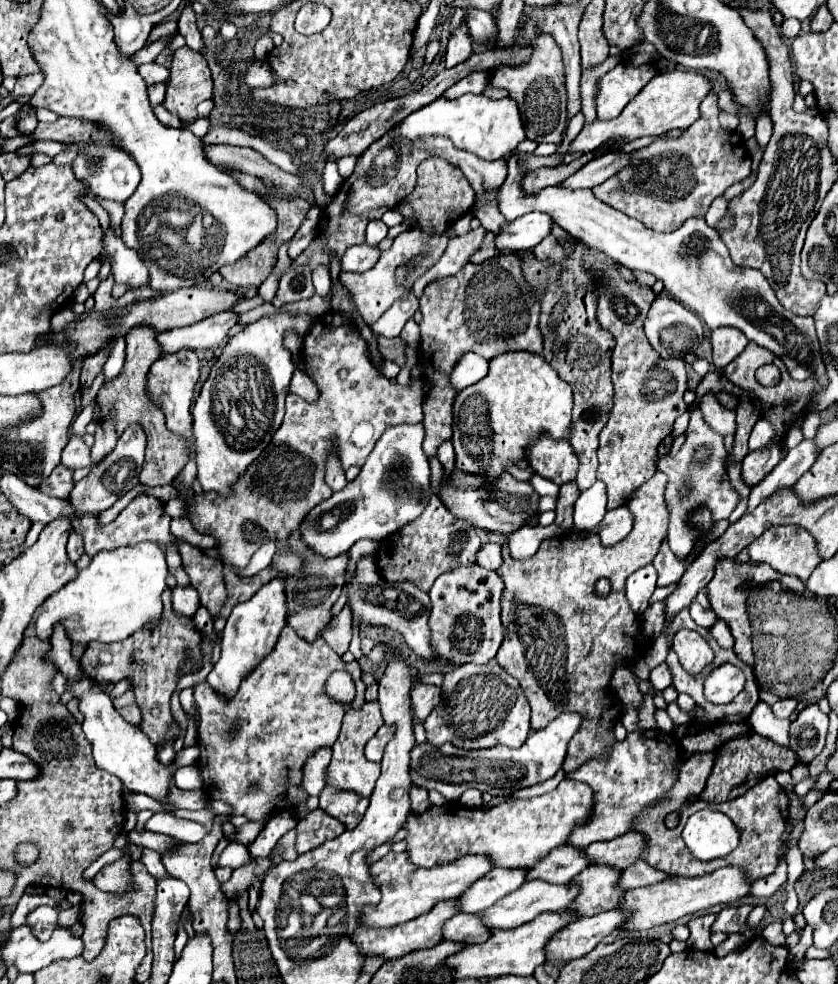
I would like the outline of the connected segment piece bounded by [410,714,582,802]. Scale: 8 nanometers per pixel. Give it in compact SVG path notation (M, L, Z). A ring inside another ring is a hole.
M560 714L546 728L532 732L528 740L520 748L488 748L488 750L462 750L452 744L444 744L444 748L434 748L432 744L418 744L412 750L412 782L426 788L438 790L448 802L456 802L464 790L478 788L480 792L488 792L492 796L504 796L506 792L514 792L526 786L540 784L552 778L566 758L566 746L574 732L580 728L582 718L578 714Z

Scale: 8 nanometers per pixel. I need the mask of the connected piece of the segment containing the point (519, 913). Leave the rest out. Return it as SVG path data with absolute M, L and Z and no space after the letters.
M534 880L534 882L522 884L516 892L510 892L508 896L504 896L502 900L492 904L478 916L486 928L508 930L508 928L516 928L516 926L522 926L522 924L534 920L542 912L558 912L558 910L566 908L574 900L576 894L578 894L578 886L574 886L574 884L546 884L542 880Z

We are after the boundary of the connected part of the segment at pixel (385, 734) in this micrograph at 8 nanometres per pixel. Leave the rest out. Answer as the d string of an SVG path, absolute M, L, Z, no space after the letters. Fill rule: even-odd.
M384 724L384 726L376 732L376 736L366 744L364 756L366 756L370 762L380 762L380 760L382 760L382 752L384 752L384 748L386 748L390 736L394 736L394 728L390 728L390 726Z

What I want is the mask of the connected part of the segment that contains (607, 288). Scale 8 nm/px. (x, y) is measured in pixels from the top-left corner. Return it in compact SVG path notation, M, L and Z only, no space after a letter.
M588 250L582 266L592 274L598 292L596 320L610 330L616 340L612 354L614 408L606 430L600 434L598 480L608 488L608 506L624 506L632 492L650 480L656 472L656 448L672 432L674 420L688 410L682 400L686 390L684 360L664 360L654 352L644 336L646 312L654 300L650 286L640 286L626 266L614 266L614 260L600 250Z

